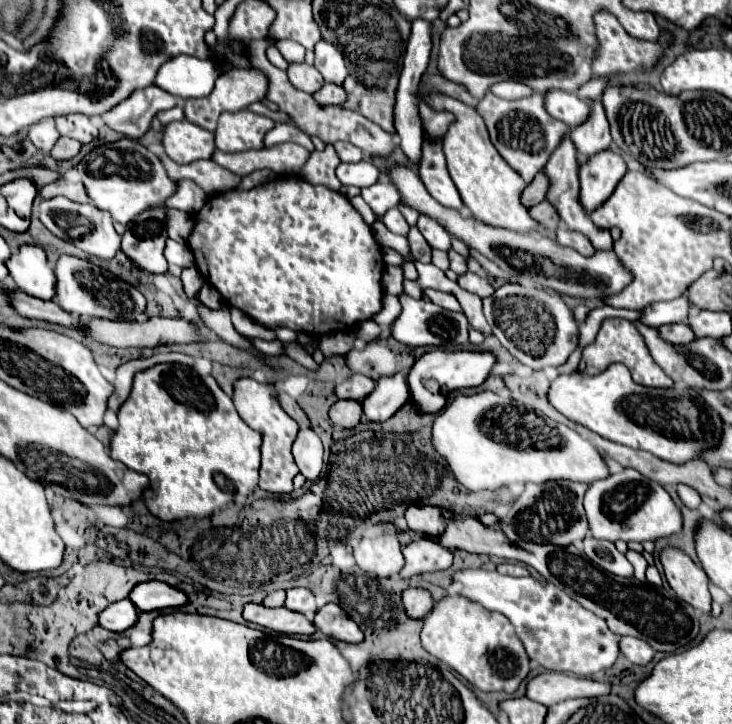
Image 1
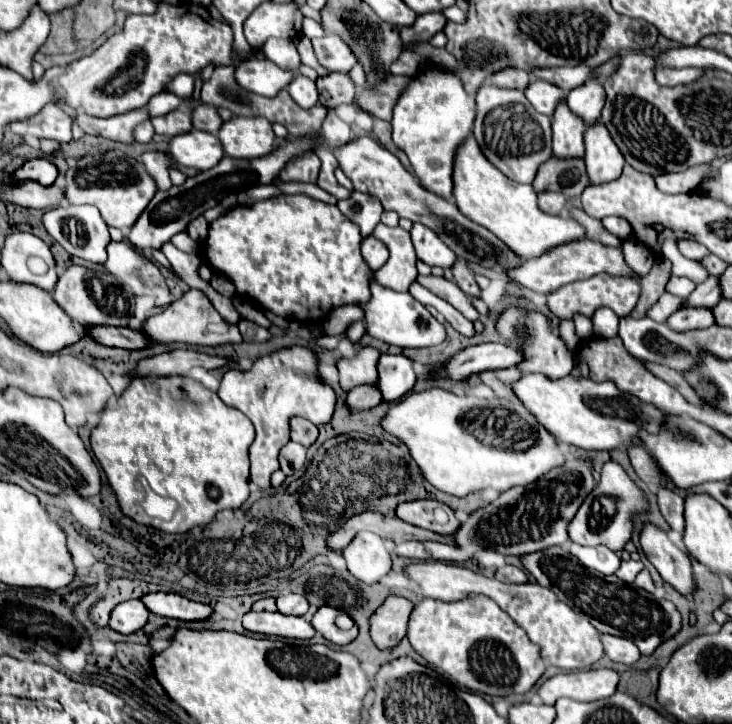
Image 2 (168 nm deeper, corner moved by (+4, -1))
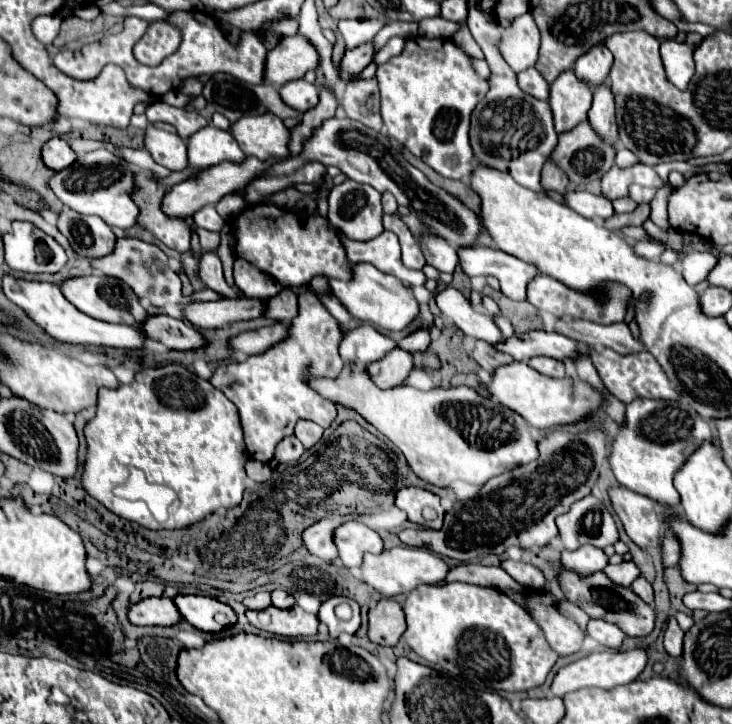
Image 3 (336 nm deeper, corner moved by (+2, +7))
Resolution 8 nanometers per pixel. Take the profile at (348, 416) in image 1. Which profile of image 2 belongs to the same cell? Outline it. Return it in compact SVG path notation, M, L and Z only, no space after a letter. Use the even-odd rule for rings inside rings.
M362 384L348 392L350 408L374 408L382 402L382 392L374 384Z

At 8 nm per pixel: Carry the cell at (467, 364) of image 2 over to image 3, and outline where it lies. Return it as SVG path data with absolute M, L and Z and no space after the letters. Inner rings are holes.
M540 330L526 332L522 336L504 338L500 344L494 344L498 352L510 354L514 360L528 360L532 356L550 356L556 360L574 358L580 352L578 342L566 338L564 334L546 334Z

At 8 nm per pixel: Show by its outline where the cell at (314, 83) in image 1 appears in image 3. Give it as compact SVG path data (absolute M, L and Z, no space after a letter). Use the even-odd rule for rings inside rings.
M300 78L300 80L292 80L292 82L284 84L280 88L280 96L294 110L306 112L306 110L310 110L310 108L314 108L318 104L320 92L318 92L318 88L314 84Z

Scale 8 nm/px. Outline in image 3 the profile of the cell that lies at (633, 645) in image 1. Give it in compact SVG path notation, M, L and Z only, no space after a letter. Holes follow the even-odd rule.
M590 620L588 622L588 628L586 628L588 636L592 636L598 644L602 646L608 646L608 648L622 648L624 640L626 640L626 634L620 632L618 626L610 624L610 622L604 622L604 620Z

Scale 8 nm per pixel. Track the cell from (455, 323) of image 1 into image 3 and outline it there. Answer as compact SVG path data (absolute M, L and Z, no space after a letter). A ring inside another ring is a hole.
M356 264L352 270L354 270L352 280L348 282L330 280L330 286L334 296L348 308L348 312L354 318L388 332L400 332L420 316L420 306L412 294L412 288L396 280L396 276L388 276L372 264Z

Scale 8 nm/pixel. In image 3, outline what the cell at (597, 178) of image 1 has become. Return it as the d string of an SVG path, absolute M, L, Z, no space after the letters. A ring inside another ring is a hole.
M604 84L594 90L592 108L588 112L588 122L592 124L598 136L604 136L604 140L608 140L608 144L618 142L618 128L616 128L616 118L614 118L614 98L612 98L610 86Z

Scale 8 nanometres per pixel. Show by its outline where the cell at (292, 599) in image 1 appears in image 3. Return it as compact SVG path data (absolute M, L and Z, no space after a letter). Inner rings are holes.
M274 590L272 592L272 604L276 608L292 608L296 604L296 600L294 600L292 594L288 594L284 590Z

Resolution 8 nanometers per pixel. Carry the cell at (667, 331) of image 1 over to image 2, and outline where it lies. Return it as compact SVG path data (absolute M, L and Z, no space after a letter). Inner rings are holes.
M682 308L668 318L668 326L678 332L688 332L696 328L708 328L714 324L712 308Z

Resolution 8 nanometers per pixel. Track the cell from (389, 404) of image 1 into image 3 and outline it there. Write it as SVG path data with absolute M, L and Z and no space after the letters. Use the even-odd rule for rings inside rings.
M418 330L414 334L410 334L408 338L404 338L400 344L400 348L408 350L410 354L416 354L416 352L426 352L426 348L430 346L430 334L426 330Z

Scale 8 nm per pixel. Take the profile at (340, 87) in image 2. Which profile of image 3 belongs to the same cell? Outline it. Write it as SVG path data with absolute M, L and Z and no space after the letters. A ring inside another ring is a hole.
M372 42L362 44L358 48L346 50L342 62L340 62L340 78L344 82L354 80L374 58L374 50L372 50Z

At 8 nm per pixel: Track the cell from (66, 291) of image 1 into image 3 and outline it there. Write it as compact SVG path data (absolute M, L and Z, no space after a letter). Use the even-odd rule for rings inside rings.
M90 274L90 276L74 276L68 278L60 284L60 290L64 292L64 296L76 306L80 308L84 314L96 318L96 320L104 320L104 322L116 322L116 324L128 324L128 326L140 326L146 320L146 310L140 306L136 294L132 292L132 288L128 284L124 284L122 280L116 280L112 276L106 274Z

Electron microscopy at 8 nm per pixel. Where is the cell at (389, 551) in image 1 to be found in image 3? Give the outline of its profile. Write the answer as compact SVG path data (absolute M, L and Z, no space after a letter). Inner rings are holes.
M358 520L336 528L334 542L338 546L338 556L342 558L346 568L360 568L364 554L380 554L384 550L380 534Z

